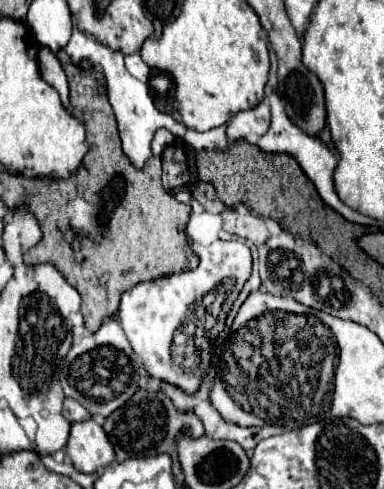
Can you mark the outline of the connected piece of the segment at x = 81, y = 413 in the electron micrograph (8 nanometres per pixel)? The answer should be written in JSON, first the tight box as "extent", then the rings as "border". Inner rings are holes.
{"extent":[63,398,91,422],"border":[[[65,398],[65,404],[63,404],[63,416],[69,420],[69,422],[81,422],[81,420],[89,420],[91,416],[87,414],[87,410],[73,398]]]}

